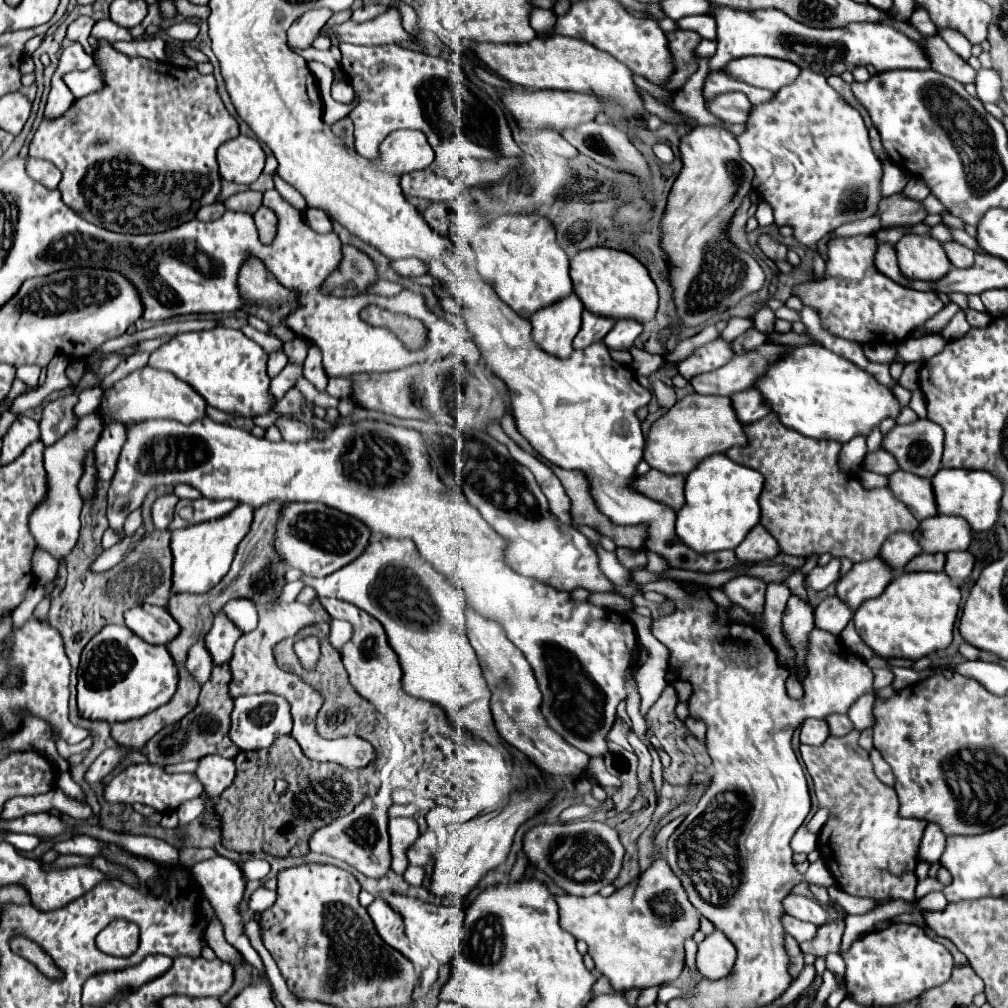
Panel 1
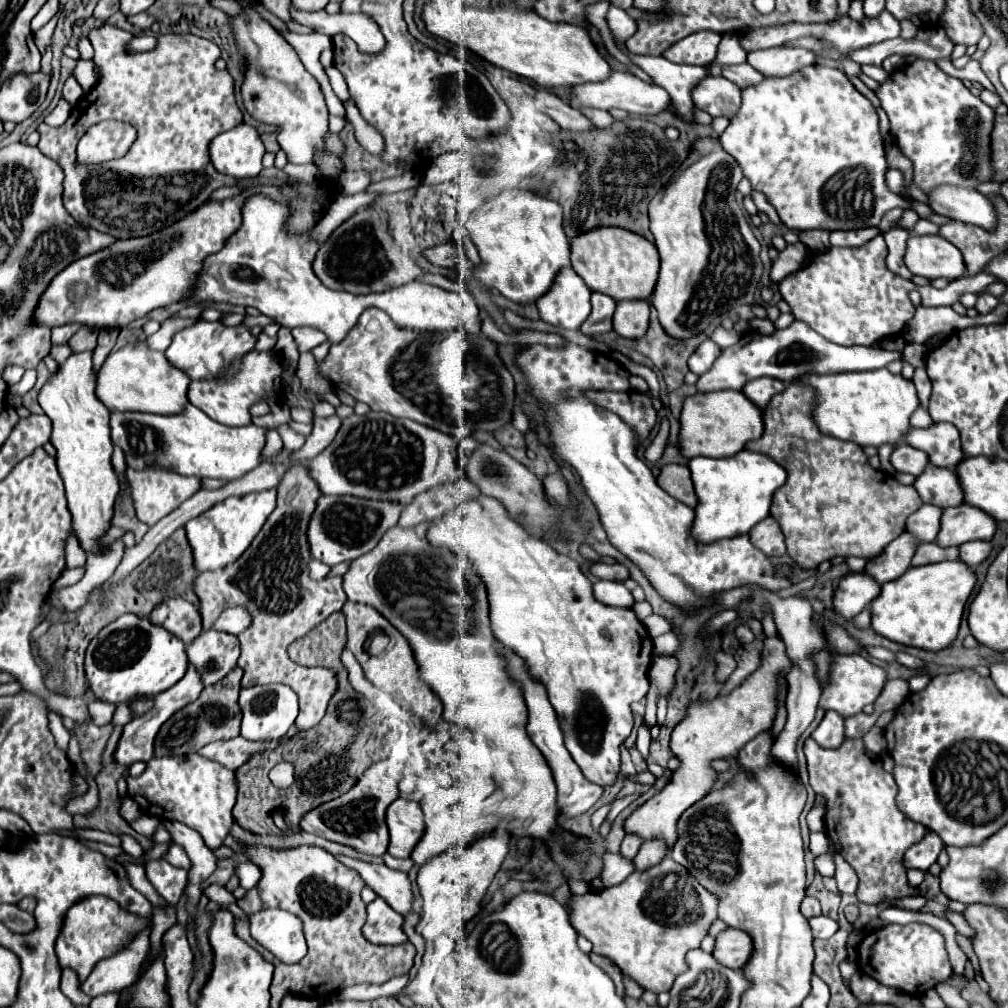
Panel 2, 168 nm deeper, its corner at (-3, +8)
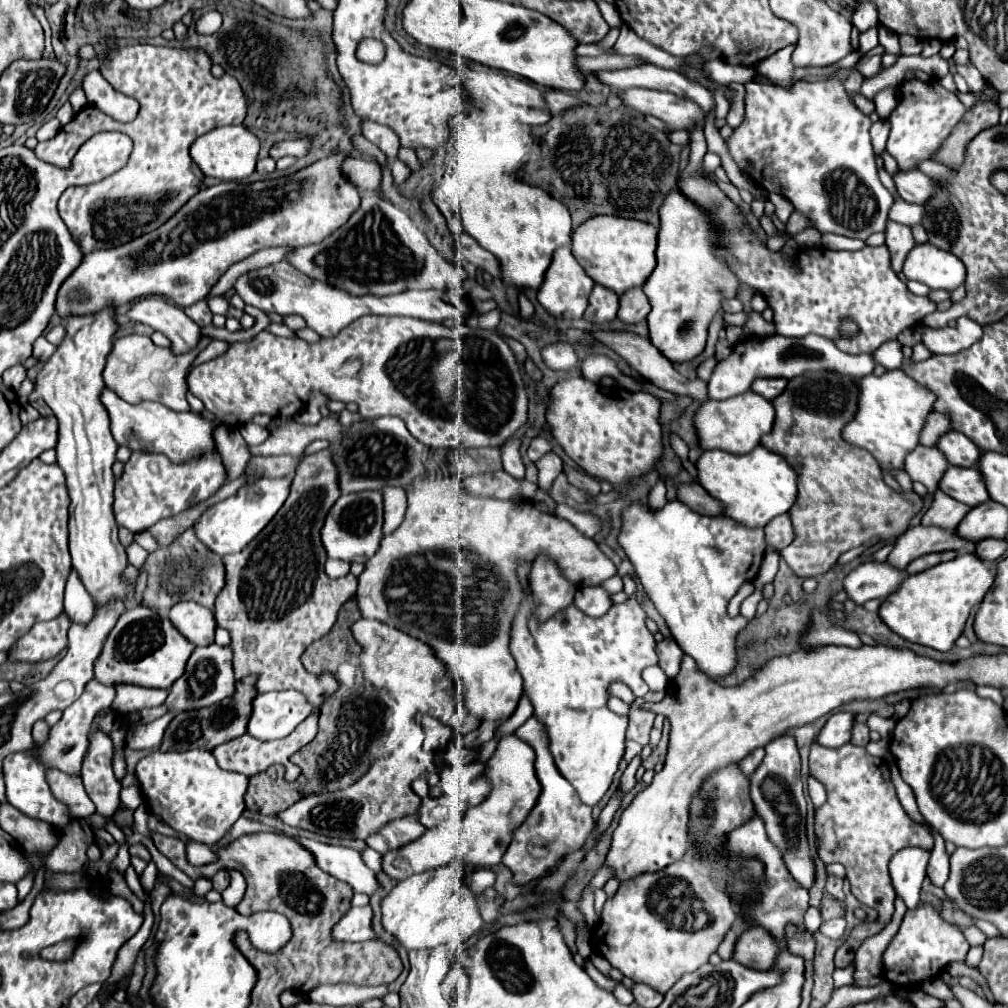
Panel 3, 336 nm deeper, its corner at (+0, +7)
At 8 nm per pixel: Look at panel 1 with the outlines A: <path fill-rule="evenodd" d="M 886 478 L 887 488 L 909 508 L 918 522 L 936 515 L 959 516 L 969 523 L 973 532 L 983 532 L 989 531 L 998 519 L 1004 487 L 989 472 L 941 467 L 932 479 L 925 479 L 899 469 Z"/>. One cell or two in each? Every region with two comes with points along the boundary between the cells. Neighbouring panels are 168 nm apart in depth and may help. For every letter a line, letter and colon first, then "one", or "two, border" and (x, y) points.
A: two, border (931, 479), (930, 484), (938, 514)

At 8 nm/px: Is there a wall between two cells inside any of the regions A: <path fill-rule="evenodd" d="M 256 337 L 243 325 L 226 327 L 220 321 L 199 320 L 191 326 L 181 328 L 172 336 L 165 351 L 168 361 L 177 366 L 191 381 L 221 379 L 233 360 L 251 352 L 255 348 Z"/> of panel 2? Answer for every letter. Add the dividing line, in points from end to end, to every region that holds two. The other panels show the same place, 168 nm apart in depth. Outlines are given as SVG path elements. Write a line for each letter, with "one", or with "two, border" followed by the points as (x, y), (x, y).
A: one

